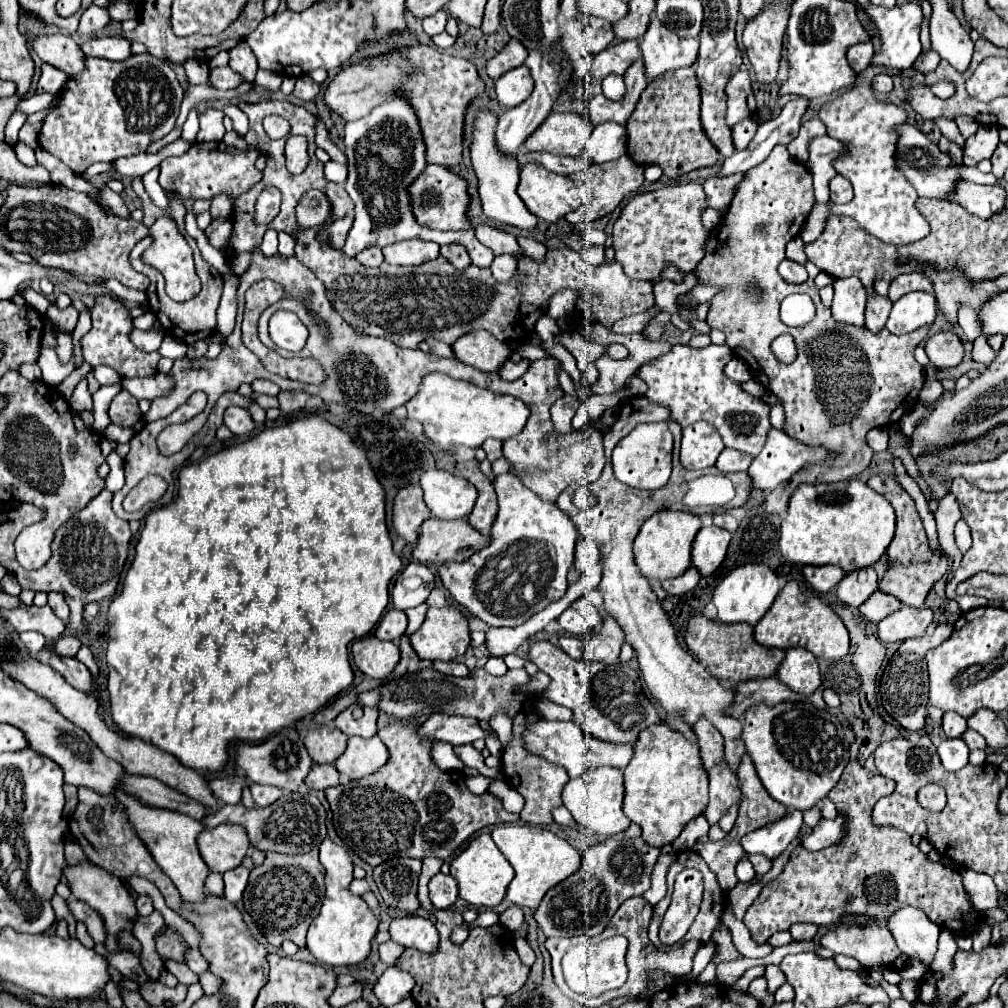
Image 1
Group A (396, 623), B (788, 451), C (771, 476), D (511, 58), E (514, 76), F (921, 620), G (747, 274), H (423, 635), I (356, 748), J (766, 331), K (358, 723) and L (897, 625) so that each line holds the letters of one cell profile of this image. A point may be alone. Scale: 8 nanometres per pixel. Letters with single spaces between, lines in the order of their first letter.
A
B C
D
E
F L
G J
H
I
K

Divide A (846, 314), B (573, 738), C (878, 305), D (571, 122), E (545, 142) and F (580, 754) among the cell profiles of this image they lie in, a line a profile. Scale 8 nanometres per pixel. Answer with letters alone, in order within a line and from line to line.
A
B F
C
D E

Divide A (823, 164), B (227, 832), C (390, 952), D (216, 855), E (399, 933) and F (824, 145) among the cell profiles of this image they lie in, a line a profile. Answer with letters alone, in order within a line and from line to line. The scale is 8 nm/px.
A F
B D
C
E

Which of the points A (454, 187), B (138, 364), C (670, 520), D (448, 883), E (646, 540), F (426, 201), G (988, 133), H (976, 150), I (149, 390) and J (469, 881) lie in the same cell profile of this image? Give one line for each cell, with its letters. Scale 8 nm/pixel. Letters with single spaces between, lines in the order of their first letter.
A F
B
C E
D
G H
I
J

